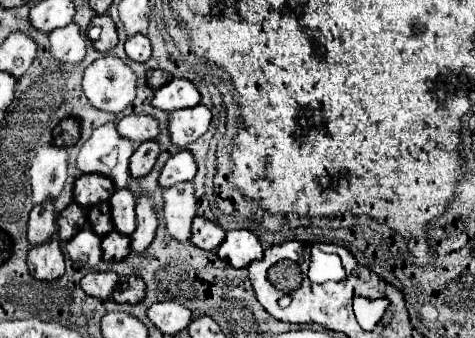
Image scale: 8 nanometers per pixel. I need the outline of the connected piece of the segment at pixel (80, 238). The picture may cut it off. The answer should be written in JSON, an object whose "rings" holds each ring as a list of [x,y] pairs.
{"rings":[[[86,227],[68,241],[66,251],[72,257],[72,261],[96,267],[102,261],[102,239],[96,237],[96,233],[92,233],[92,229]]]}

